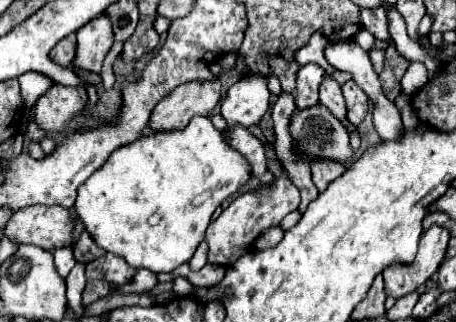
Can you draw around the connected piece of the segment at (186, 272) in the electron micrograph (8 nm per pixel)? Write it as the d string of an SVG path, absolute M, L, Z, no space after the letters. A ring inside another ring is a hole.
M185 263L177 267L171 274L159 274L159 282L167 282L167 280L175 279L177 277L185 277L190 282L200 288L210 287L220 282L226 273L226 268L222 266L215 266L207 263L201 270L194 272L190 269L189 264Z

